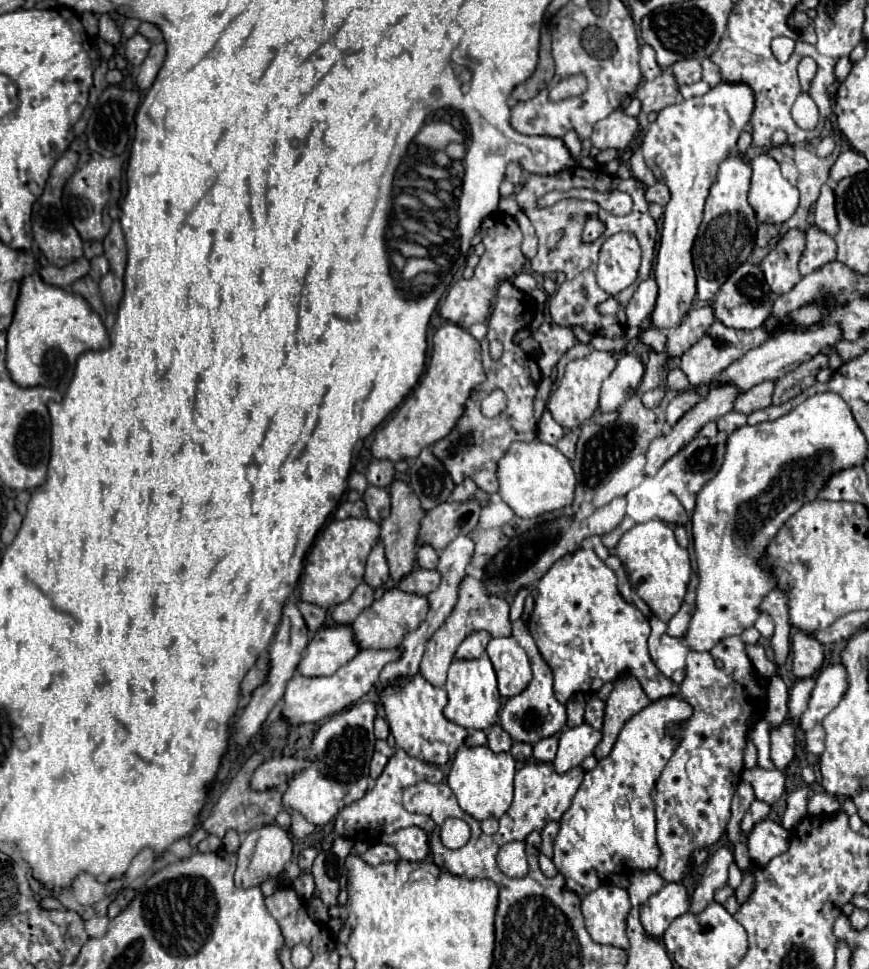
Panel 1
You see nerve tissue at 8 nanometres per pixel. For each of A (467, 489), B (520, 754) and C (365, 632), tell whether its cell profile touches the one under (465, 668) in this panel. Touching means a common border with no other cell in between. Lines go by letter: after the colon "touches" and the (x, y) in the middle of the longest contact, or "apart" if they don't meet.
A: apart
B: apart
C: apart

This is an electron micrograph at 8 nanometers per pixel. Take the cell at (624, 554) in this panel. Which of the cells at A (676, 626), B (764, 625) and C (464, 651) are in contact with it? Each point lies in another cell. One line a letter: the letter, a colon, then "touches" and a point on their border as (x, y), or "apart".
A: touches (675, 613)
B: apart
C: apart

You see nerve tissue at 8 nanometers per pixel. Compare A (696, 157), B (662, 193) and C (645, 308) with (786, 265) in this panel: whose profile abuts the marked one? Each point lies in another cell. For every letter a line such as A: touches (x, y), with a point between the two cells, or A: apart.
A: apart
B: apart
C: apart

